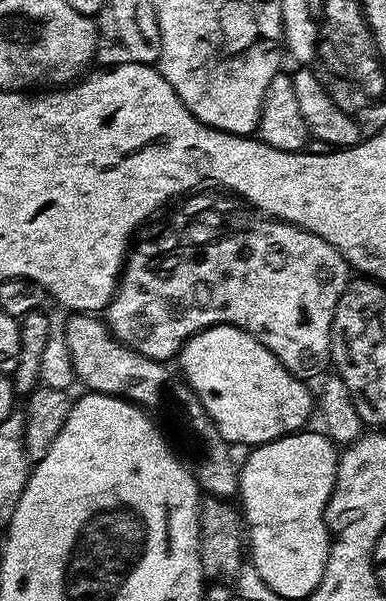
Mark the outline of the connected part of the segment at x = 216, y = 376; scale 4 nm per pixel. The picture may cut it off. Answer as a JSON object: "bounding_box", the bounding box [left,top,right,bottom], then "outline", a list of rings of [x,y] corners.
{"bounding_box":[177,324,313,446],"outline":[[[218,324],[190,336],[179,350],[177,363],[183,371],[182,379],[187,387],[194,390],[201,406],[205,406],[221,438],[225,438],[232,446],[271,444],[283,436],[306,429],[307,419],[313,416],[312,389],[310,392],[307,389],[310,387],[292,374],[264,344],[257,342],[257,338],[253,338],[245,330],[234,328],[232,324]]]}

